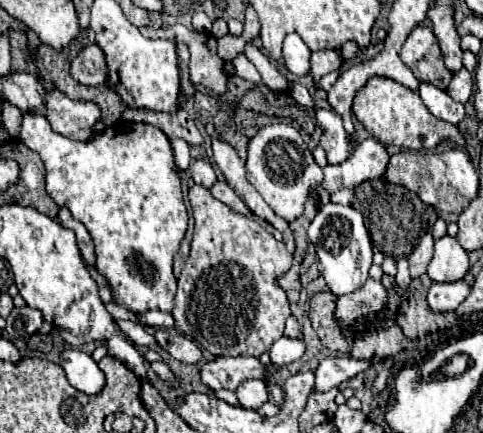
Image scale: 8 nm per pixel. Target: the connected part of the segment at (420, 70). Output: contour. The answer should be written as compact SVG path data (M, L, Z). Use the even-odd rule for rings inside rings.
M417 26L407 36L399 56L405 62L405 66L409 66L409 70L417 76L419 82L429 82L441 90L449 86L453 74L443 64L441 50L431 28Z

